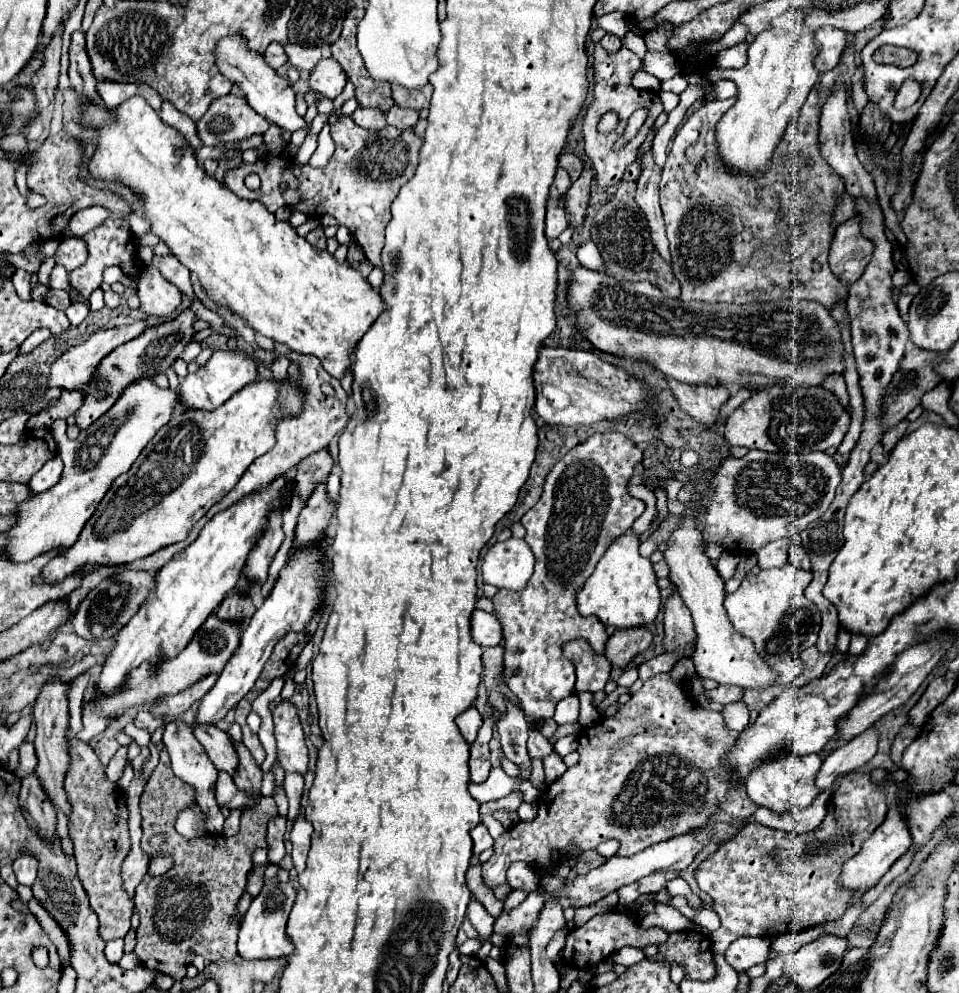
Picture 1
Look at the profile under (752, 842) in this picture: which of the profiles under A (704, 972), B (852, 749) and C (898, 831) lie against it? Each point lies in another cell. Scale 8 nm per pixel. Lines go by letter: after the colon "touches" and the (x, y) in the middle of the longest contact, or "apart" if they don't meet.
A: touches (710, 941)
B: touches (847, 773)
C: touches (858, 852)

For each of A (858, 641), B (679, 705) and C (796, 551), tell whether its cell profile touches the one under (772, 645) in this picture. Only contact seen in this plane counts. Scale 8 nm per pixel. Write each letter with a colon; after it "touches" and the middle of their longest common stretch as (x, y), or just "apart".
A: apart
B: apart
C: touches (797, 567)

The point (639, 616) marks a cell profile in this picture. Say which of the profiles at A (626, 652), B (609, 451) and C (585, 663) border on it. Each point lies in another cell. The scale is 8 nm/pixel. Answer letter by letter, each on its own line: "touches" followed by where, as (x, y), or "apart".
A: touches (631, 626)
B: touches (589, 576)
C: apart

